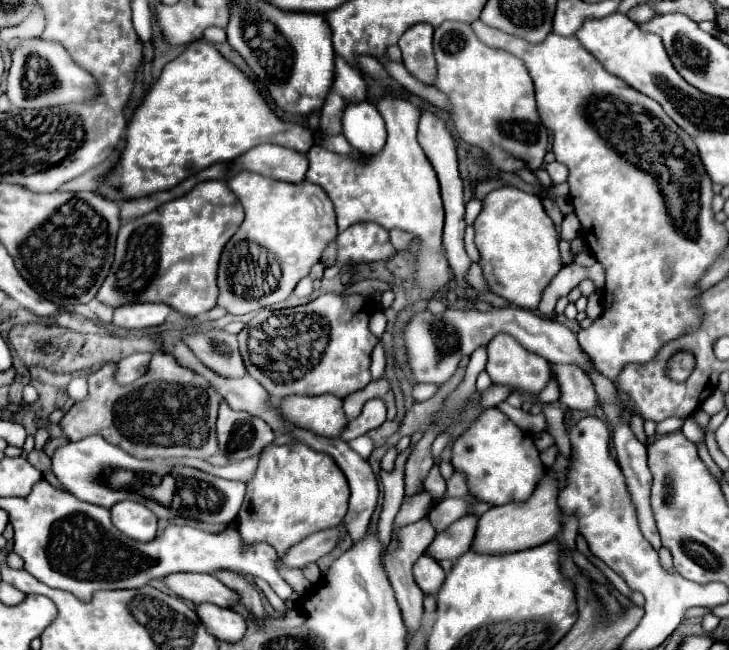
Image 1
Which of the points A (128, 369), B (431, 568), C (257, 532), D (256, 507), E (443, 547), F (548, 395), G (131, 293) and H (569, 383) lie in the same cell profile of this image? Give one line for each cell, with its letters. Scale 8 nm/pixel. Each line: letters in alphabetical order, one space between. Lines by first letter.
A
B
C D
E
F
G
H

